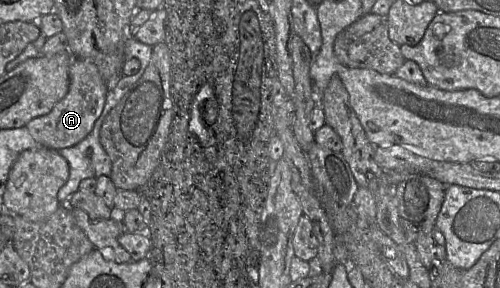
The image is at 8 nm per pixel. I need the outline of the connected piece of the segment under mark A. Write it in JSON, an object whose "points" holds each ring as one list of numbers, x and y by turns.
{"points":[[73,59,69,66,69,81,66,96,48,114,34,118,26,125,31,137,43,147,61,150,75,146,91,133,102,114,108,86,97,66,89,60]]}

